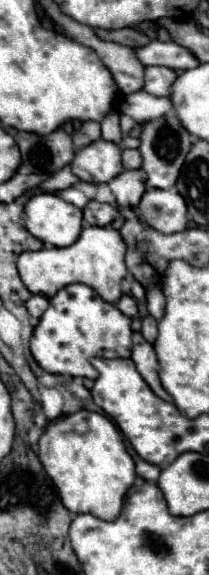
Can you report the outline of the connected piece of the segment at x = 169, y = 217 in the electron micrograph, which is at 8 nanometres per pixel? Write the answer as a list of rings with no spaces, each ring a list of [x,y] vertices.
[[[146,189],[138,205],[140,217],[146,225],[160,233],[178,233],[186,229],[188,213],[184,199],[176,189]]]

